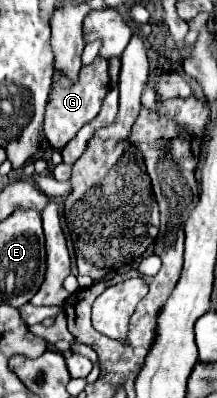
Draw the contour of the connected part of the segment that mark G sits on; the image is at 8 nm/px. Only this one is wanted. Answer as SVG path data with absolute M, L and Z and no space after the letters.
M100 56L92 64L82 66L76 82L68 82L68 78L64 78L62 74L56 76L56 86L50 92L48 106L46 106L46 120L44 120L44 138L54 150L62 150L84 124L96 118L104 102L104 96L108 92L108 84L110 84L108 60Z

